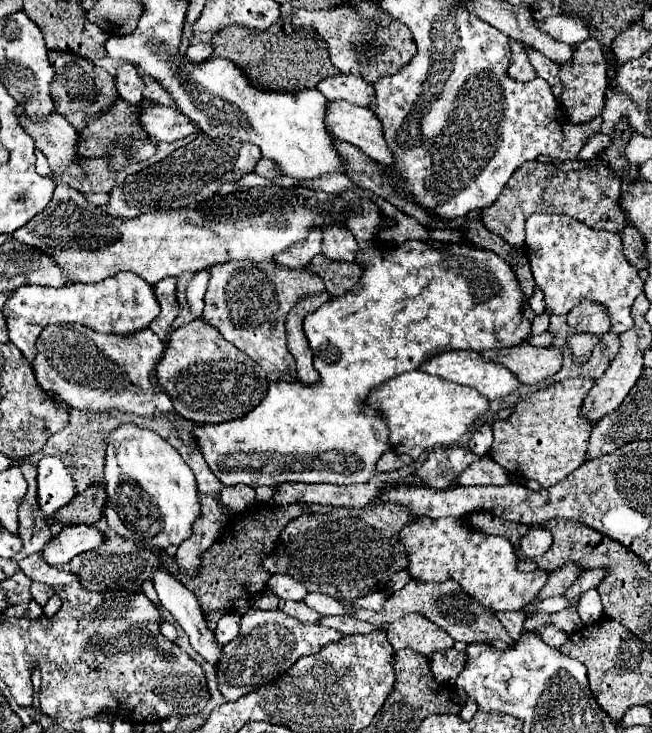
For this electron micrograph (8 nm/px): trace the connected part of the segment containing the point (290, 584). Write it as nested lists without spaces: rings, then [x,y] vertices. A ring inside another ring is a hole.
[[[272,575],[268,581],[268,589],[280,599],[292,599],[292,601],[304,601],[308,593],[306,587],[294,581],[290,575]]]

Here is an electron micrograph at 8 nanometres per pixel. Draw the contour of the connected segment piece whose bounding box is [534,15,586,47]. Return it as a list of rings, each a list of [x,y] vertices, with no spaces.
[[[556,15],[556,17],[546,17],[544,21],[534,21],[534,23],[552,39],[568,43],[572,47],[586,39],[586,29],[582,29],[582,21],[574,21],[574,17]]]

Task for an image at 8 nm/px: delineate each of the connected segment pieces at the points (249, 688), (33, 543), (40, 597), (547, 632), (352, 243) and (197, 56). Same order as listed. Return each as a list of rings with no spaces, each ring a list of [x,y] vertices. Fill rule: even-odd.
[[[246,611],[242,617],[242,633],[238,639],[224,645],[222,665],[218,665],[216,677],[220,683],[220,691],[226,699],[234,701],[246,693],[252,693],[260,685],[274,681],[278,675],[286,673],[300,657],[318,653],[328,643],[342,641],[344,635],[324,625],[302,623],[284,611]]]
[[[26,457],[16,459],[16,463],[22,469],[22,475],[28,483],[28,493],[20,505],[20,527],[18,527],[18,537],[24,541],[24,547],[22,553],[14,557],[16,561],[22,561],[32,553],[40,553],[52,539],[52,535],[50,529],[46,527],[46,515],[40,511],[36,499],[36,465],[26,461]]]
[[[32,583],[30,593],[32,593],[32,599],[34,599],[40,607],[44,607],[44,605],[48,603],[48,599],[54,595],[54,591],[52,591],[48,585],[42,585],[42,583]]]
[[[542,627],[542,631],[540,631],[540,637],[542,637],[542,641],[546,643],[546,645],[550,645],[550,647],[554,647],[554,649],[558,649],[566,639],[568,639],[568,635],[564,633],[564,631],[560,631],[560,629],[556,629],[556,627]]]
[[[332,225],[323,233],[322,253],[336,261],[354,261],[358,243],[350,231],[342,225]]]
[[[196,43],[196,45],[188,47],[186,57],[190,57],[190,61],[204,61],[212,55],[212,51],[214,51],[212,43]]]

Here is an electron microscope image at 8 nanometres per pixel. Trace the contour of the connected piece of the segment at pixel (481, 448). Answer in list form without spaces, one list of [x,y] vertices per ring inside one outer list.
[[[482,425],[478,431],[472,433],[472,437],[468,439],[468,447],[472,453],[476,455],[486,455],[488,449],[492,445],[492,425]]]

